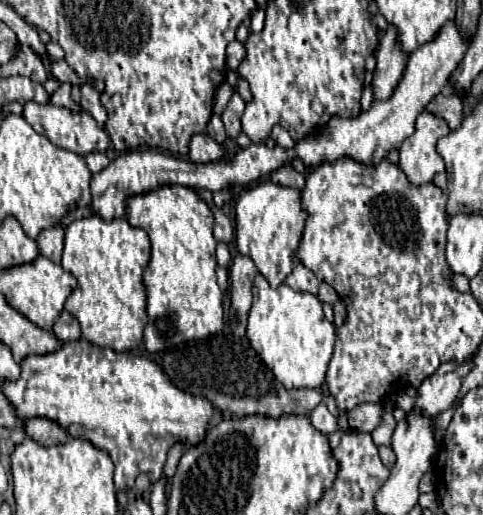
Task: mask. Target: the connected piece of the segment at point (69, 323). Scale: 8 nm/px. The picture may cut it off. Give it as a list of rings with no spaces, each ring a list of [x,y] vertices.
[[[64,310],[64,312],[58,316],[58,320],[54,322],[52,332],[54,332],[62,342],[78,340],[78,338],[80,338],[80,324],[78,324],[78,320],[76,320],[68,310]]]

